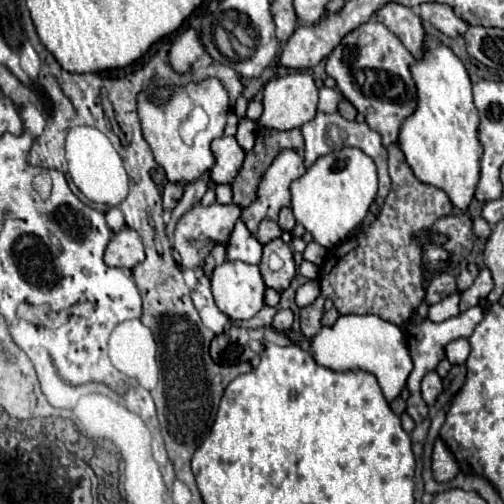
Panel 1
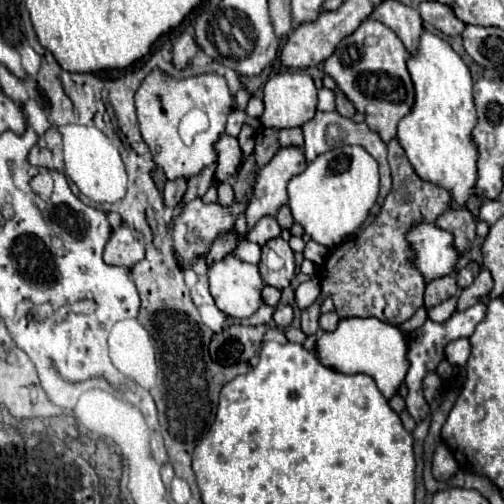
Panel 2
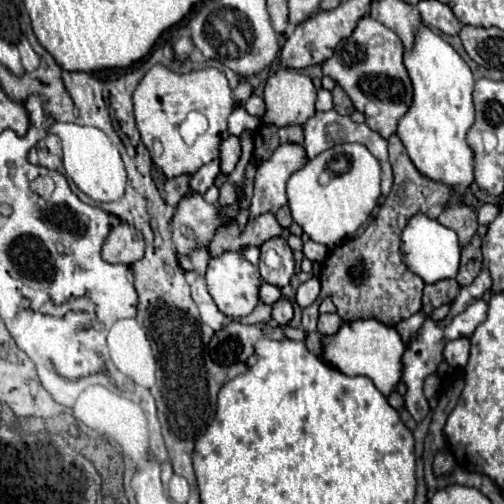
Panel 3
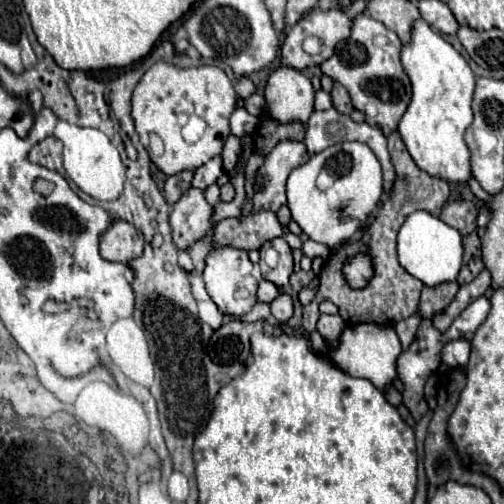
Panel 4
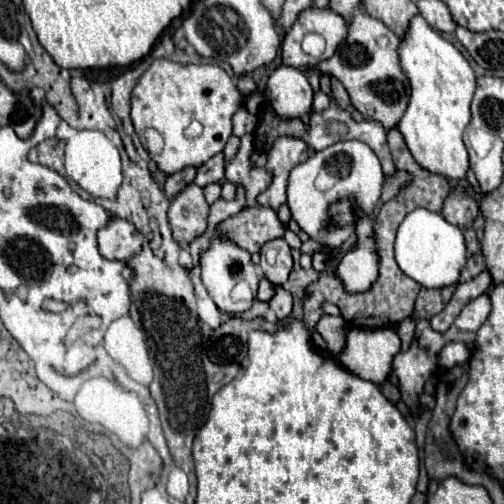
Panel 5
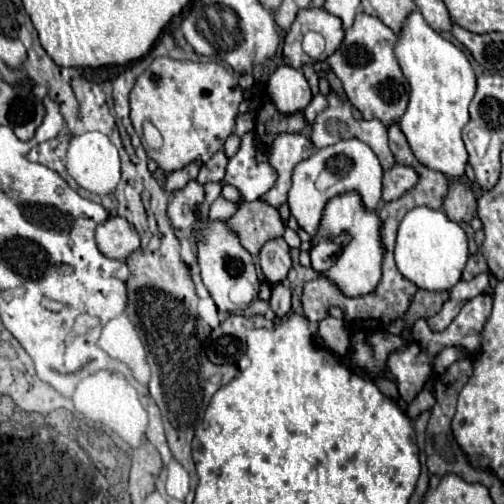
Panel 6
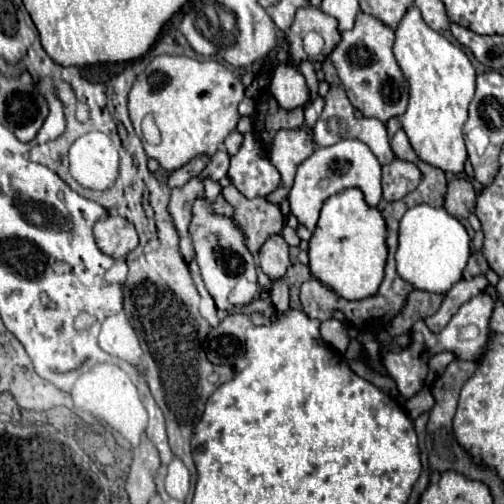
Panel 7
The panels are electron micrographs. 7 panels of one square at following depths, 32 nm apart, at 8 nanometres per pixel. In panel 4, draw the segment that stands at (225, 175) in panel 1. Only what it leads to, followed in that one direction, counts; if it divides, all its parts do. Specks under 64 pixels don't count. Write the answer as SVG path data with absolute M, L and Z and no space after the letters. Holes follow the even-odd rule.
M230 136L224 144L224 150L222 150L222 156L224 156L224 170L230 170L236 160L238 160L238 154L240 154L240 138L238 136Z

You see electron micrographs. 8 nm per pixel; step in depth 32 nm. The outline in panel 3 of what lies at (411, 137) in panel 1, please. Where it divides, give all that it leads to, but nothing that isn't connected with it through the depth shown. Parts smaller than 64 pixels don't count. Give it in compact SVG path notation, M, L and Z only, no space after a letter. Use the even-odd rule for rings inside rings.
M424 22L418 24L412 48L404 50L404 66L412 80L414 98L408 112L398 122L398 136L420 172L452 186L462 198L474 182L472 148L468 148L466 142L466 132L474 120L472 70L462 56Z

